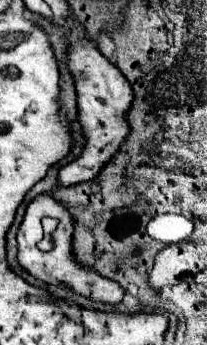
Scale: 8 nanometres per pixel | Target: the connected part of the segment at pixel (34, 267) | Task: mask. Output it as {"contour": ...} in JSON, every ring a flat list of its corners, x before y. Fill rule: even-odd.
{"contour":[[36,197,28,209,26,209,26,215,24,215,24,221,18,229,18,235,16,235,16,241,18,241,18,263,22,269,26,269,30,275,34,275,36,279,44,281,44,283,52,283,52,285,66,285,82,295,82,297,88,297,92,301,100,301,100,303,108,303,108,305,118,305,124,297,124,291,122,287,116,283,116,281,110,281,110,279,104,279,100,275,96,275,94,271,86,271,82,265,78,265,72,257,72,229,74,229,74,223,70,221,70,213,66,209,62,209,62,205,58,201,54,201,52,197],[42,217,54,217,58,219,58,227,56,231,52,233,52,249,50,251,40,251,36,247,36,243,42,239,42,225,40,225,40,219]]}

